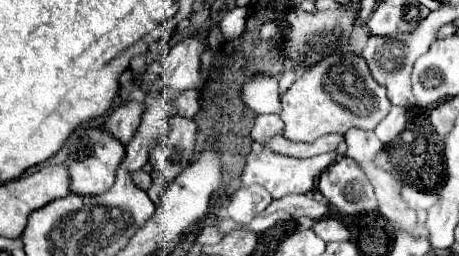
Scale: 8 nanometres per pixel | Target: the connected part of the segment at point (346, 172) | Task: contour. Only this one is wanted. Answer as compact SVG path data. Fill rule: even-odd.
M343 157L327 167L319 177L319 191L341 215L371 213L377 209L373 185L357 161Z

